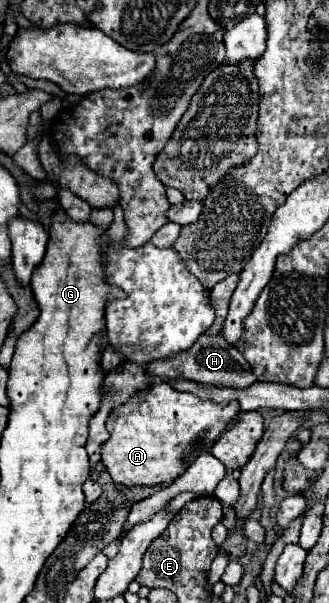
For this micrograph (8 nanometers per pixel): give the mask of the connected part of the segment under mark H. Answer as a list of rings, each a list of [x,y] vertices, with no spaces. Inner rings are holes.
[[[201,336],[197,338],[197,342],[181,352],[181,354],[175,354],[171,358],[159,358],[159,360],[153,360],[149,364],[149,374],[153,374],[157,380],[173,380],[173,378],[185,378],[185,380],[193,380],[193,382],[205,382],[205,384],[223,384],[223,386],[229,386],[229,388],[245,388],[245,386],[251,386],[253,382],[257,382],[249,362],[243,358],[243,354],[229,346],[223,336]]]

